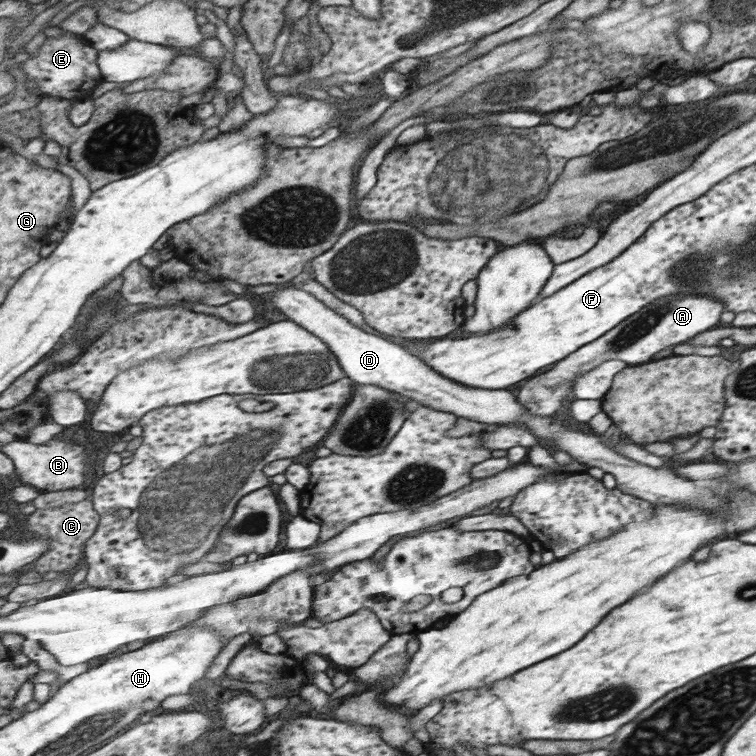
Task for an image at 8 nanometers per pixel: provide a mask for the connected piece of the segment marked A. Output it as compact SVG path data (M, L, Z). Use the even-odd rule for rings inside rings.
M665 295L659 299L655 299L651 304L640 308L633 318L619 323L610 330L607 334L601 335L600 339L593 340L592 343L585 344L580 350L573 352L567 358L560 360L559 363L553 364L553 367L547 371L539 374L539 376L531 377L529 381L524 382L522 388L517 392L517 402L523 406L523 410L531 416L551 416L555 410L561 408L561 402L567 398L569 388L575 384L578 378L584 372L587 372L593 367L599 366L608 360L618 359L623 364L641 364L641 362L649 362L649 356L667 349L669 346L673 347L681 343L686 343L687 340L692 339L695 335L712 329L714 325L719 322L719 316L724 312L723 303L719 299L707 297L707 295Z

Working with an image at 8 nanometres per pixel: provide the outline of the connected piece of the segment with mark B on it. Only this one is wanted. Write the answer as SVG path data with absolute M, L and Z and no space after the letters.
M57 438L39 445L29 444L25 440L14 440L11 444L5 444L1 448L1 452L7 454L15 462L17 472L23 474L21 476L23 482L33 484L41 490L49 490L49 492L74 489L85 484L87 460L91 461L91 454L87 454L87 450L83 446L72 444L72 442L65 443Z

